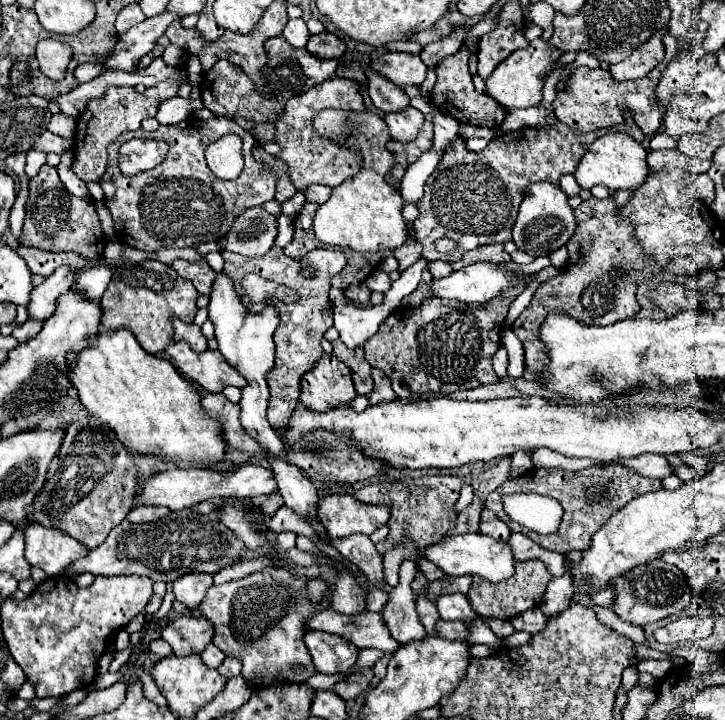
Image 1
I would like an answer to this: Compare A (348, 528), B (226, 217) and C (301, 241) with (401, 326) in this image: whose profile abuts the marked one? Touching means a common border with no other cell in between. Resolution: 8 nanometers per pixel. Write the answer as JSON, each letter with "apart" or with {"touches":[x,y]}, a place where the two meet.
{"A":"apart","B":"apart","C":"apart"}

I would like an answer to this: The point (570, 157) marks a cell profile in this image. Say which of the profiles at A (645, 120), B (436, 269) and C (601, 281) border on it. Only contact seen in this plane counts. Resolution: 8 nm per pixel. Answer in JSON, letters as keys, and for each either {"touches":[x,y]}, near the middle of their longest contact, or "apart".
{"A":{"touches":[572,131]},"B":{"touches":[440,260]},"C":"apart"}

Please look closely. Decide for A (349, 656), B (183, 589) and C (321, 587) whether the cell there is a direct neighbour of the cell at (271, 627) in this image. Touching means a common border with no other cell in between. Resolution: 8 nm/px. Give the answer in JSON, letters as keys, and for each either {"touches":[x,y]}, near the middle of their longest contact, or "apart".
{"A":{"touches":[309,651]},"B":{"touches":[205,595]},"C":{"touches":[307,590]}}

